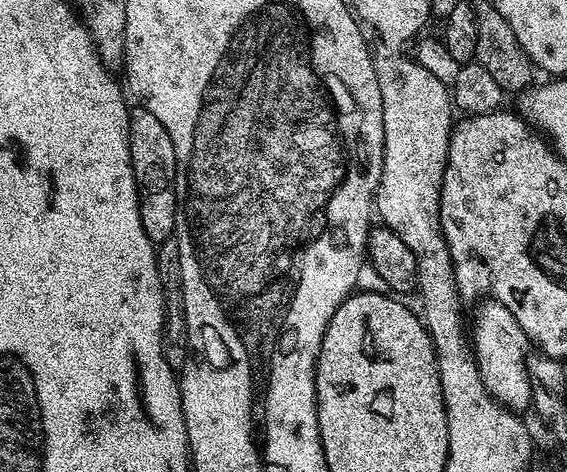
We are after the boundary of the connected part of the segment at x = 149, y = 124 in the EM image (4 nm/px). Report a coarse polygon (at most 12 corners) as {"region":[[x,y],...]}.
{"region":[[149,110],[128,111],[141,226],[175,234],[177,150]]}

